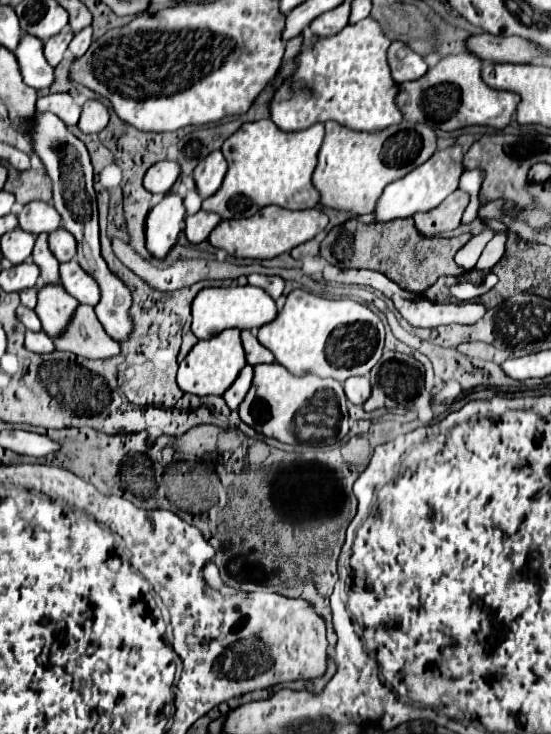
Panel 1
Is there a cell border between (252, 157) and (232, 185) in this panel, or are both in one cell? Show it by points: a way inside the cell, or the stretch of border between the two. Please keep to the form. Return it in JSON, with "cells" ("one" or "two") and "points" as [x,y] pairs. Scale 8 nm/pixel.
{"cells":"one","points":[[231,176]]}

